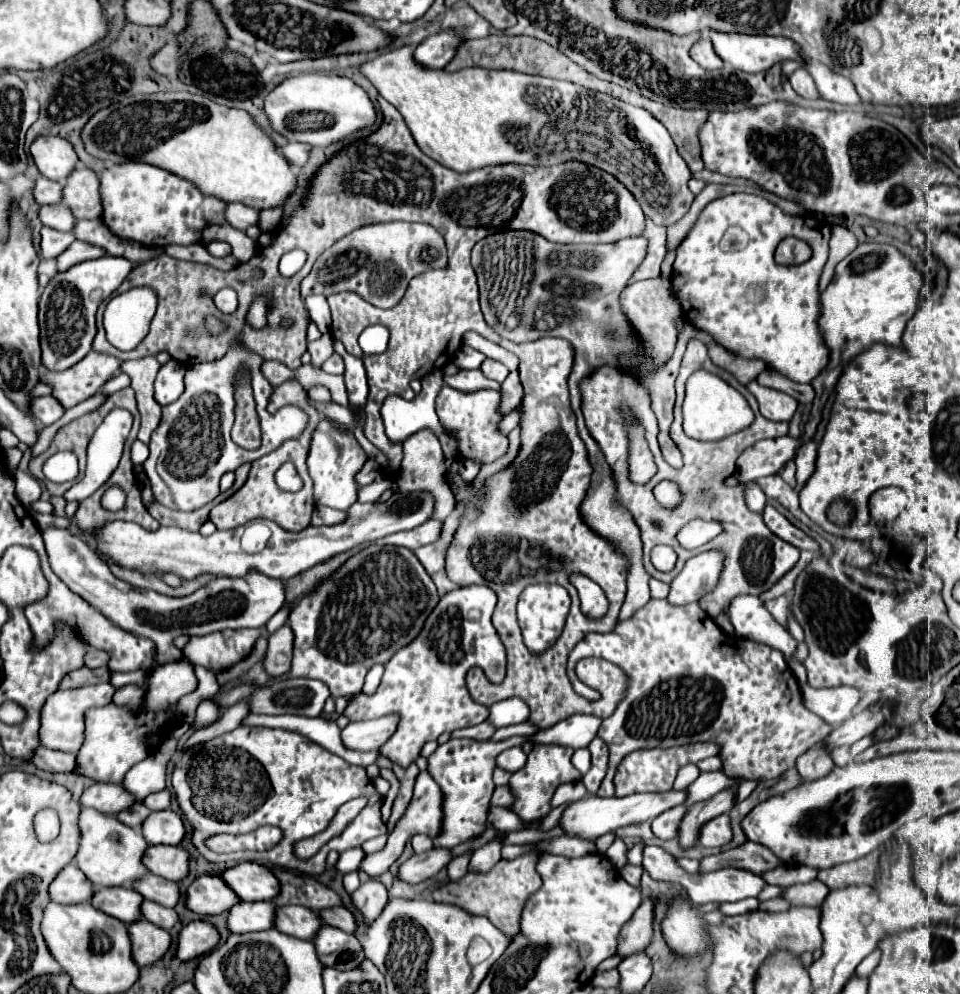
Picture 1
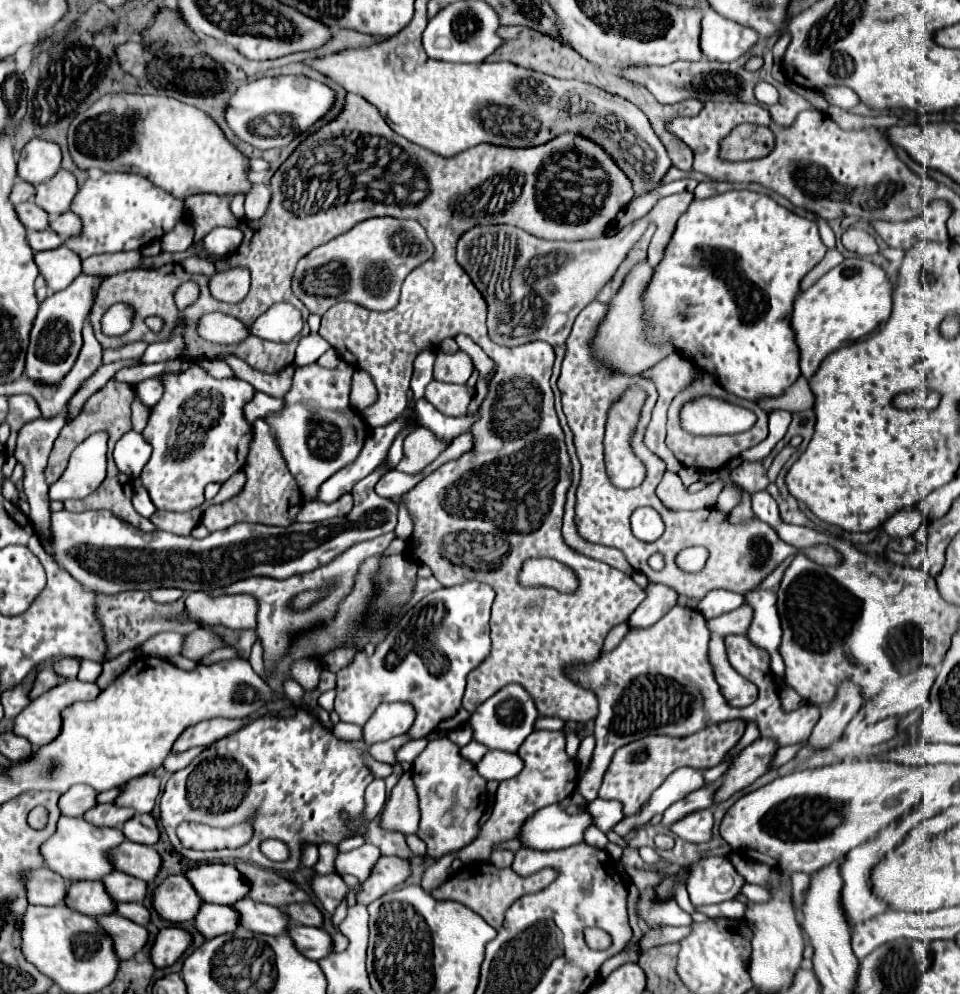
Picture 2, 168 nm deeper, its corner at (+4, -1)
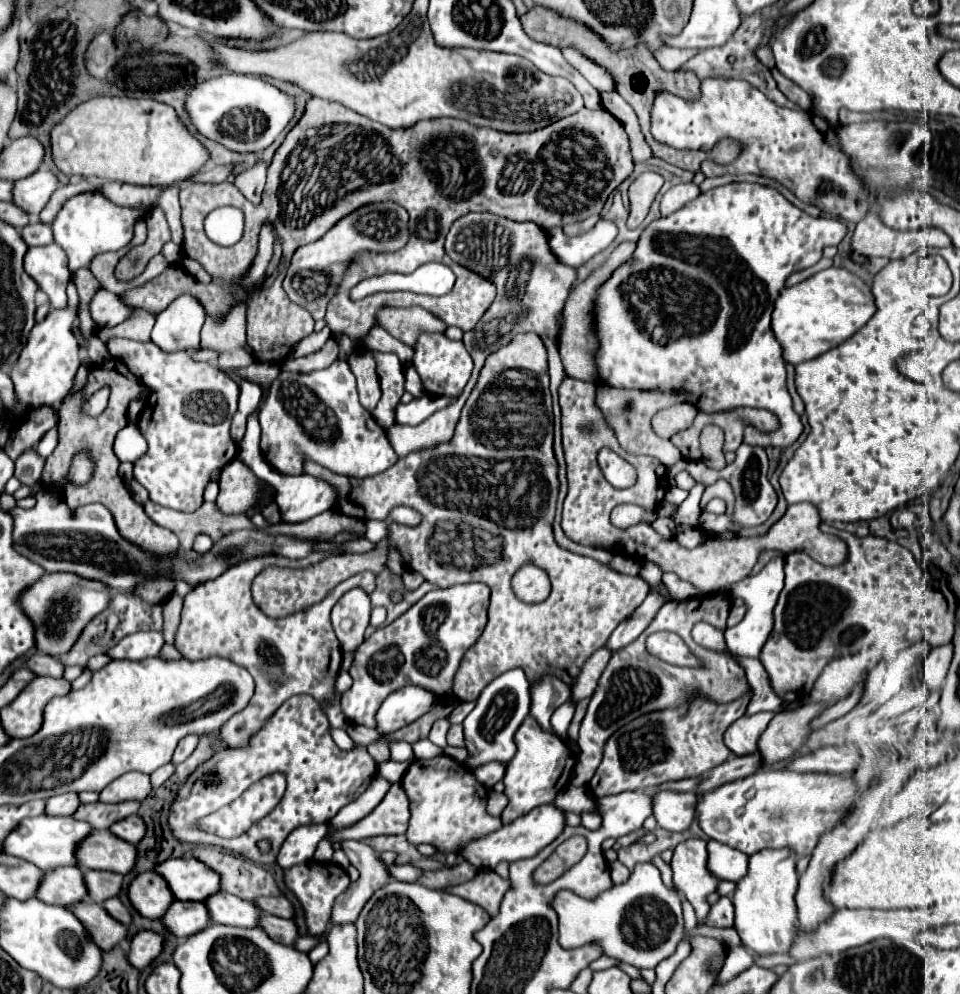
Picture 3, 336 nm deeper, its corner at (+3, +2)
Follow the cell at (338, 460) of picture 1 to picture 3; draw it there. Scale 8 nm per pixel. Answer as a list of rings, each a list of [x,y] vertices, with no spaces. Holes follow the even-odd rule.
[[[345,359],[311,373],[281,369],[269,385],[257,419],[261,425],[261,455],[283,475],[301,475],[303,457],[311,457],[337,475],[359,479],[383,473],[399,459],[389,445],[387,431],[359,403],[355,375]]]

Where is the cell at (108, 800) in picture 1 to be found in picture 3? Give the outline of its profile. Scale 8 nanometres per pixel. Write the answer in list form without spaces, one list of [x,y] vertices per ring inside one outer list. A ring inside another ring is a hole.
[[[63,793],[47,799],[45,815],[73,815],[77,811],[77,805],[79,805],[77,793]]]

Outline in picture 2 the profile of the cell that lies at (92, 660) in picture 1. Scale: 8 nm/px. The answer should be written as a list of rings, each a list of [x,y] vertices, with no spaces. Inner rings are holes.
[[[60,658],[54,662],[54,670],[64,678],[76,678],[78,670],[80,670],[80,660],[78,658]]]

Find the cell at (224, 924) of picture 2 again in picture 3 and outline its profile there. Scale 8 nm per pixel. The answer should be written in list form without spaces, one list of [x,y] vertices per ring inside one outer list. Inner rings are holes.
[[[173,901],[159,921],[177,939],[187,939],[211,923],[205,905],[199,901]]]

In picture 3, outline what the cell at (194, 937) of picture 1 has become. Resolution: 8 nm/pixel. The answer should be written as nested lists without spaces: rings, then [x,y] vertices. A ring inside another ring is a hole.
[[[139,931],[131,939],[131,945],[127,951],[127,961],[129,961],[129,965],[143,969],[161,953],[161,947],[163,947],[163,939],[157,933]]]

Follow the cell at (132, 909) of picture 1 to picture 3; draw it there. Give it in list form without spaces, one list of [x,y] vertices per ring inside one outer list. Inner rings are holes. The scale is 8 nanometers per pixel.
[[[75,865],[47,871],[37,887],[35,899],[49,905],[61,905],[61,907],[79,903],[81,899],[85,899],[83,871]]]

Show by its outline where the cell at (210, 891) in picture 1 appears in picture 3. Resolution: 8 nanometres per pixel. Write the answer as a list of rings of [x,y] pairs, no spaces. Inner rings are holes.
[[[153,871],[139,873],[127,889],[127,897],[131,905],[149,919],[159,919],[161,913],[173,903],[173,895],[169,895],[169,889],[161,877]]]

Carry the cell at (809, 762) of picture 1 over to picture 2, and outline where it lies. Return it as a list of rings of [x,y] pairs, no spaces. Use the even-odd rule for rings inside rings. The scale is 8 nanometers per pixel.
[[[844,682],[838,688],[836,698],[826,704],[824,708],[820,708],[822,718],[816,724],[808,746],[816,748],[816,750],[824,750],[830,748],[830,744],[834,744],[836,740],[842,738],[848,722],[856,716],[856,712],[860,710],[860,706],[864,704],[862,696],[860,696],[860,688],[854,682]]]

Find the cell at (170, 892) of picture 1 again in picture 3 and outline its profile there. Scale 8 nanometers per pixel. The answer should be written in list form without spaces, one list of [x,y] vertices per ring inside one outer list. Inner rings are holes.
[[[83,871],[85,887],[87,887],[87,897],[93,903],[103,903],[109,897],[119,895],[123,875],[113,873],[113,871]]]

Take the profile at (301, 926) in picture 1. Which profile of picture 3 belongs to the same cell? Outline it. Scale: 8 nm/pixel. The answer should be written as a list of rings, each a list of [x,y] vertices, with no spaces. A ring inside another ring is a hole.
[[[217,891],[211,897],[207,897],[205,907],[209,911],[211,923],[233,927],[257,927],[257,917],[263,915],[257,909],[257,905],[251,905],[249,901],[233,897],[225,891]]]

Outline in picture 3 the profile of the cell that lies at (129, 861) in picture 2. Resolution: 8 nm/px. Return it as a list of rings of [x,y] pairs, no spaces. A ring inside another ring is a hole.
[[[109,829],[89,833],[75,851],[75,859],[81,869],[103,869],[121,875],[133,869],[135,857],[135,847],[109,833]]]

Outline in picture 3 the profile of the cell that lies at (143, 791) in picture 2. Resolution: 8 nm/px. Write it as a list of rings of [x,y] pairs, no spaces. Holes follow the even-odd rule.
[[[131,771],[131,773],[125,773],[125,775],[117,777],[113,783],[109,783],[99,793],[99,799],[103,803],[117,803],[117,801],[129,801],[129,799],[143,801],[149,793],[151,793],[149,775]]]

